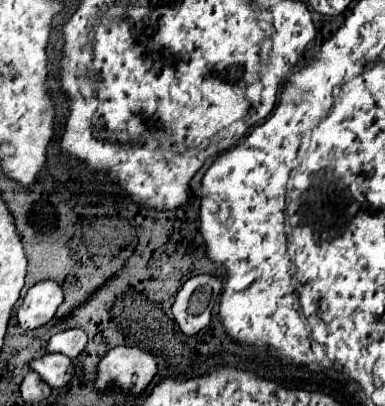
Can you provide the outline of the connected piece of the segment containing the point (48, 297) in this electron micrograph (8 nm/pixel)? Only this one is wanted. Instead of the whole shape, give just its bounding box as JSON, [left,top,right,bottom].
[17,280,63,330]

